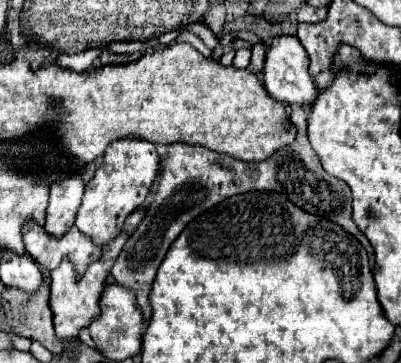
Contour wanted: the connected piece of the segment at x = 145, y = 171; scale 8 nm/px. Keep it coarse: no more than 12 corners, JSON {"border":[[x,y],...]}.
{"border":[[112,142],[86,184],[76,228],[106,246],[144,204],[160,156]]}

